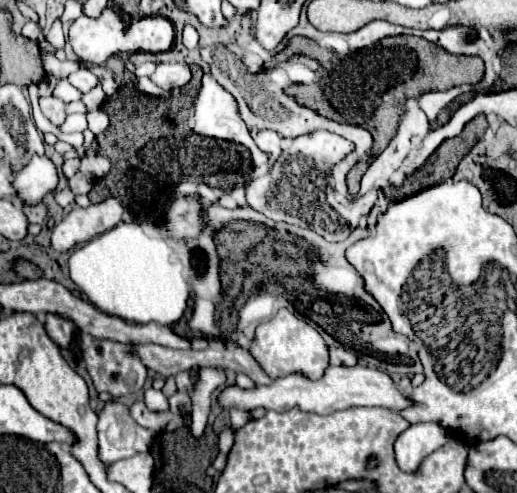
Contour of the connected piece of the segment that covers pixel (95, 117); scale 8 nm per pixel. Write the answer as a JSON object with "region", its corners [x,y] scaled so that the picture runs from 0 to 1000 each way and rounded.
{"region":[[[186,223],[186,227],[174,227],[170,231],[170,260],[182,268],[182,272],[193,272],[209,260],[209,235],[197,227],[197,223]]]}

